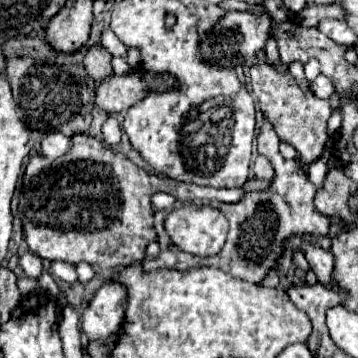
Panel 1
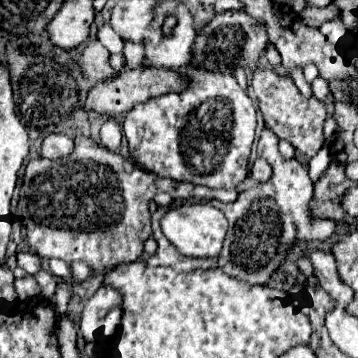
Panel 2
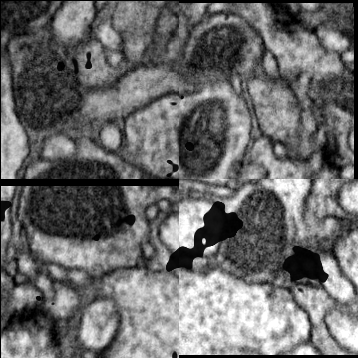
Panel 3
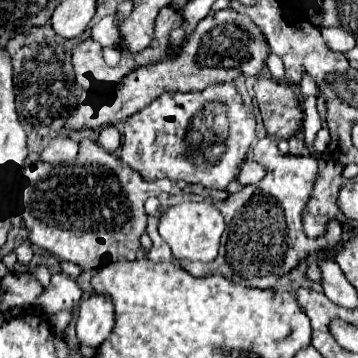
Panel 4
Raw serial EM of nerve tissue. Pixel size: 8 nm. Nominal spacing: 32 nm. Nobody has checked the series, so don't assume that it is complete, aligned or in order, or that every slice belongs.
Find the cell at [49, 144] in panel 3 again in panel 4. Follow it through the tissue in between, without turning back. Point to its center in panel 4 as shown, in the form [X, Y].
[61, 149]

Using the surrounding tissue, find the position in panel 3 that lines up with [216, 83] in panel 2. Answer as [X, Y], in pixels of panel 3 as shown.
[211, 86]

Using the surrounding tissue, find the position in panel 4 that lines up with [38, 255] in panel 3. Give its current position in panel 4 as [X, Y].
[38, 249]

